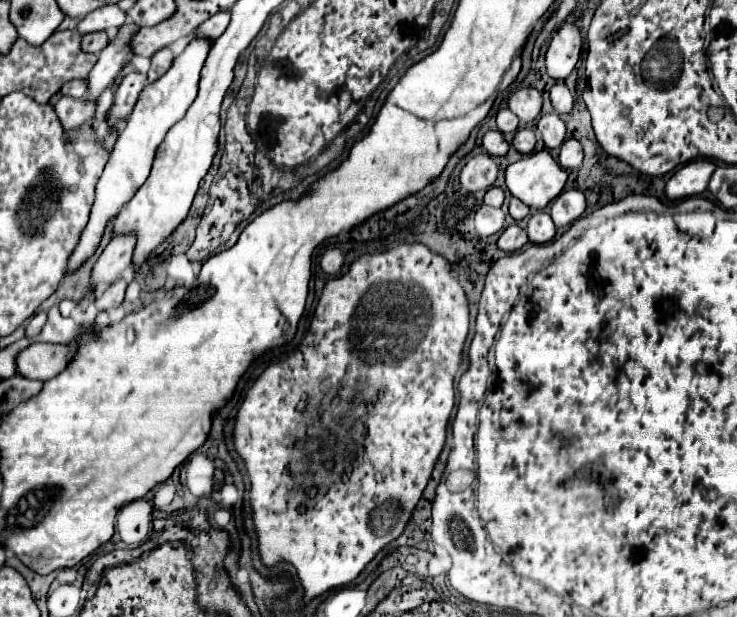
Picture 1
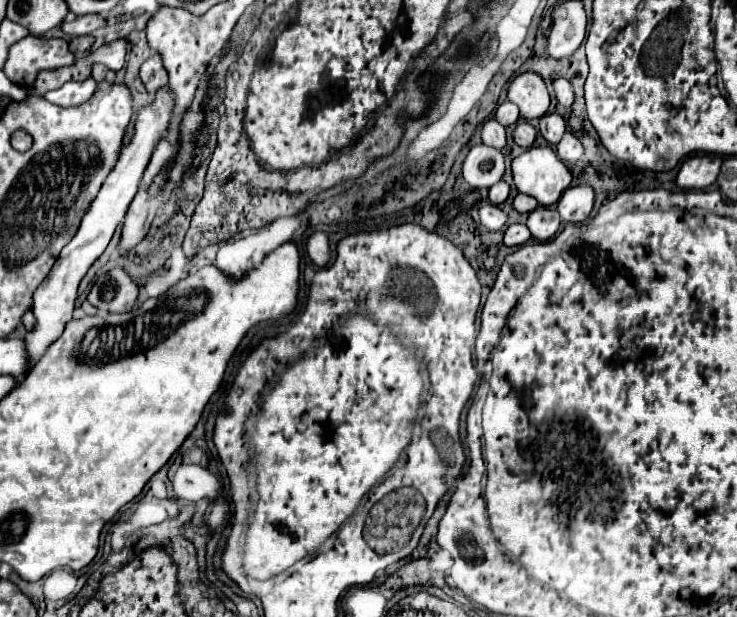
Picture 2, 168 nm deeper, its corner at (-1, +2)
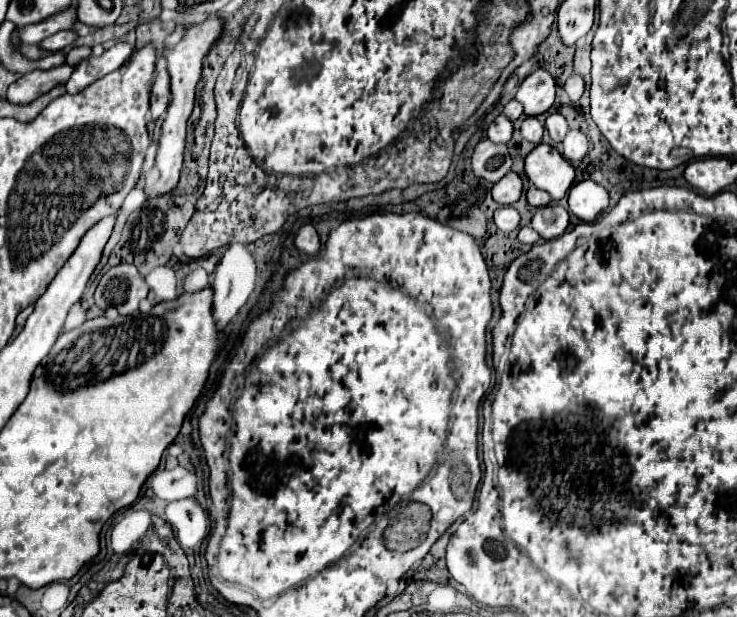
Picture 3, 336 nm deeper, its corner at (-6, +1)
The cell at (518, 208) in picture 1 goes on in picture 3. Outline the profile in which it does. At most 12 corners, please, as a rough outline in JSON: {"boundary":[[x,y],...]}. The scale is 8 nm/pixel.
{"boundary":[[531,185],[527,203],[531,207],[545,207],[551,203],[545,191]]}

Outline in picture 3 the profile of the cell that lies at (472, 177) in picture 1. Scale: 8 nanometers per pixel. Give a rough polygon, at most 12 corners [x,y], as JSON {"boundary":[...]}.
{"boundary":[[483,139],[471,155],[475,177],[497,183],[511,171],[507,145]]}

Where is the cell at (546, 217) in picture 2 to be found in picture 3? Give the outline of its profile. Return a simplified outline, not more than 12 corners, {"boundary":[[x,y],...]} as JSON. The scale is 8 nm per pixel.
{"boundary":[[557,203],[539,207],[531,227],[543,239],[565,233],[569,213]]}

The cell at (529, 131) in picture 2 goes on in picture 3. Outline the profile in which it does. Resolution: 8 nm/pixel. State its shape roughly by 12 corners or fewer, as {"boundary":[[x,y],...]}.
{"boundary":[[537,117],[521,123],[523,139],[541,143],[545,127]]}

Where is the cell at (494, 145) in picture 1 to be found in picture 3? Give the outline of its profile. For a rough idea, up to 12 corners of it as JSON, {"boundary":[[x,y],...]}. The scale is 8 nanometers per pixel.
{"boundary":[[503,115],[487,127],[493,143],[509,143],[513,123]]}

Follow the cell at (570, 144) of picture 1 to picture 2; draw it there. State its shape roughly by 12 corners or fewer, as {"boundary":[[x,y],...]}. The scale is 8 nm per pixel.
{"boundary":[[566,132],[556,146],[564,164],[580,160],[584,154],[580,140]]}

